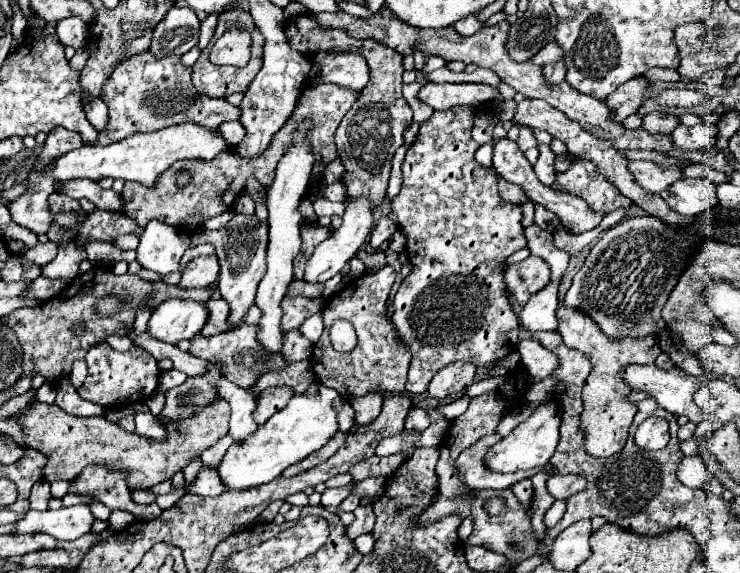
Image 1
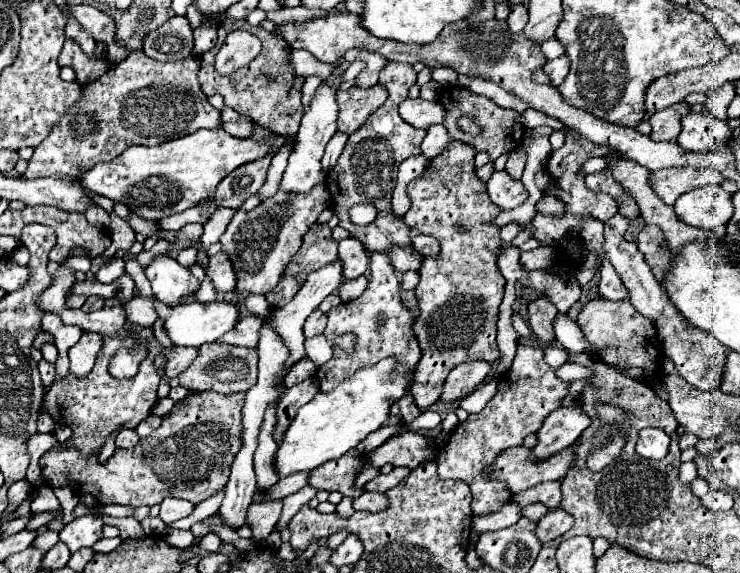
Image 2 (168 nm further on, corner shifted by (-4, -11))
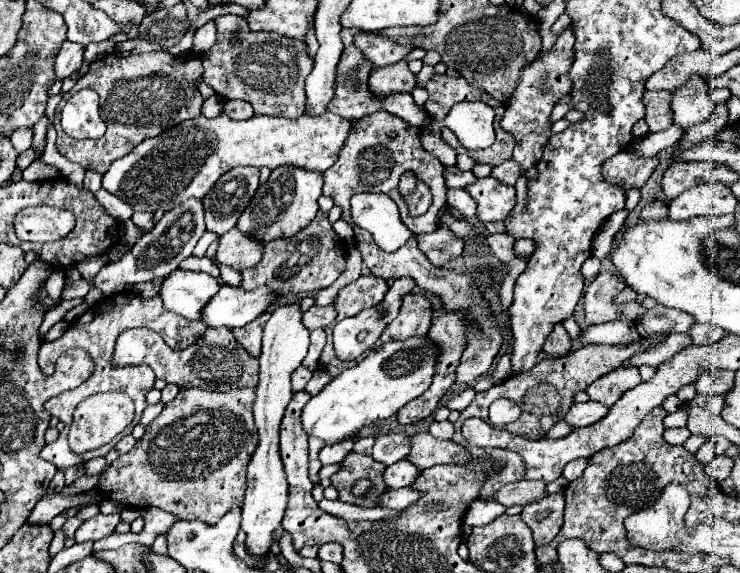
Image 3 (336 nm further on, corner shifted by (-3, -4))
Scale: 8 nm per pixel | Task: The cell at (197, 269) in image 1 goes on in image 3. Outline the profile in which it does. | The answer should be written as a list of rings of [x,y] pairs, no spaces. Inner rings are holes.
[[[231,228],[225,236],[221,236],[215,260],[235,270],[245,270],[253,268],[261,260],[261,254],[263,254],[263,244],[259,240],[237,228]]]

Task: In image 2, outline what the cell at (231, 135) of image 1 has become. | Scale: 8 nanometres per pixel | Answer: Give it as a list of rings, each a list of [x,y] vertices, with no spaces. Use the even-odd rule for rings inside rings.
[[[242,117],[240,121],[234,121],[234,123],[224,123],[224,131],[230,133],[232,137],[238,137],[238,139],[248,139],[250,133],[252,133],[252,121],[248,117]]]

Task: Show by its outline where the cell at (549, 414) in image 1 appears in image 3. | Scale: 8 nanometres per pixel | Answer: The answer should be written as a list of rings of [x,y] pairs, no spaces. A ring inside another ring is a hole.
[[[585,402],[585,404],[575,404],[571,408],[571,412],[565,416],[565,422],[569,422],[575,428],[583,428],[583,426],[591,426],[595,422],[599,422],[603,416],[607,416],[609,408],[601,402]]]

